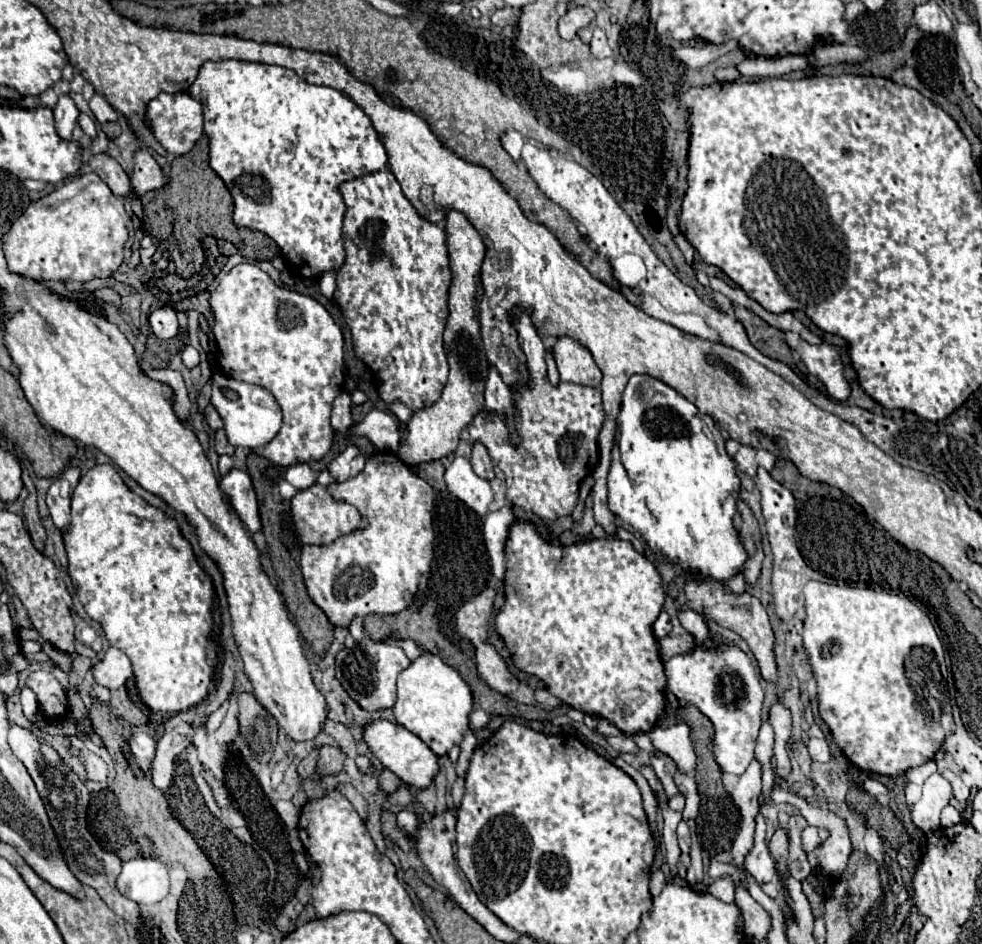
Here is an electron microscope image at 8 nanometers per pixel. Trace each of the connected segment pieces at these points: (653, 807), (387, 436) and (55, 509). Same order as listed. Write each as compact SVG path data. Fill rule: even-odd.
M625 765L625 771L635 779L635 783L639 785L639 789L641 789L641 795L643 795L643 805L645 805L645 813L647 813L647 817L649 817L649 821L653 823L655 821L655 817L657 817L657 801L655 801L655 795L653 795L653 791L651 791L651 787L649 787L649 783L647 783L647 779L637 771L637 769L633 769L633 767L629 767L629 765Z
M373 409L359 423L351 425L353 435L367 437L375 447L397 451L399 447L399 431L395 419L379 409Z
M53 481L47 493L47 507L51 513L51 519L55 523L55 527L59 531L65 531L71 525L71 517L69 517L69 497L61 497L59 495L59 487L61 481Z

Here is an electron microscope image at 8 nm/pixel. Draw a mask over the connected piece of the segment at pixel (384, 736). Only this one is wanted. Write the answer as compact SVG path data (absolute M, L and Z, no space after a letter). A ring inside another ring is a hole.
M375 719L369 721L363 727L363 741L367 743L369 751L383 763L383 767L391 769L403 783L413 785L413 787L429 787L431 781L435 779L439 765L437 765L437 757L435 753L411 731L407 731L403 725L399 723L391 723L385 719Z

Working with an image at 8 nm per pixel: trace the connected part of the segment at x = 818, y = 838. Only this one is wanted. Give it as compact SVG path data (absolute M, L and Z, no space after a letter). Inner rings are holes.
M807 827L803 831L803 849L809 853L813 851L821 841L825 841L829 835L827 829L819 829L819 827Z

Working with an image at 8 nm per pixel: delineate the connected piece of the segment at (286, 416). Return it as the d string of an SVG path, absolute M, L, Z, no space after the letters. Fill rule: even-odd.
M253 263L235 265L211 293L209 301L215 313L213 335L229 375L269 389L283 411L283 425L261 449L261 455L283 467L319 461L333 445L329 417L335 397L343 391L345 379L345 339L339 325L319 301L277 287L273 279ZM281 305L293 307L301 317L285 325Z

